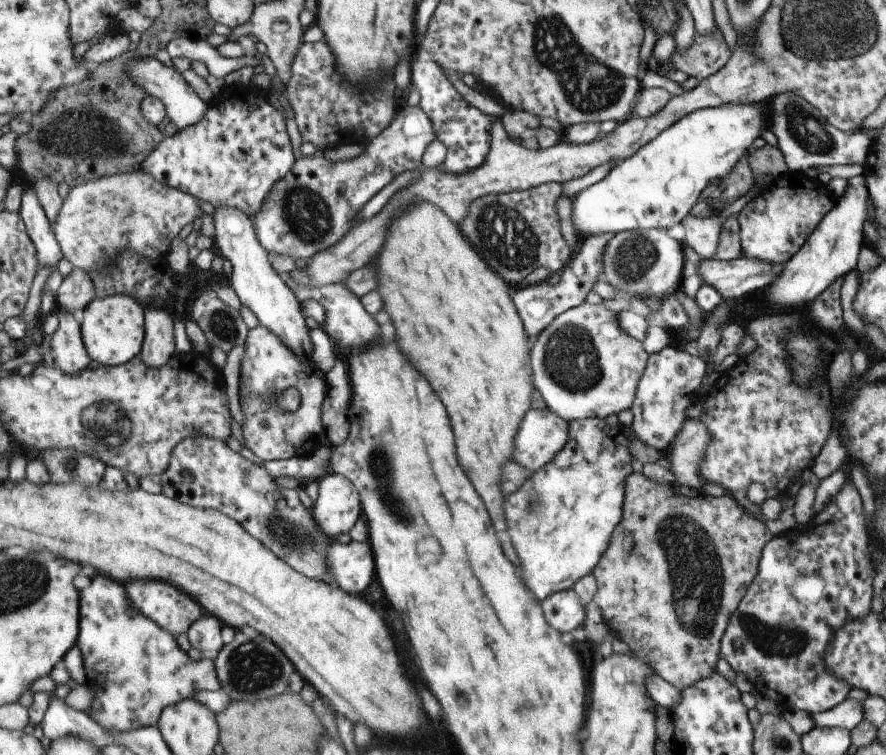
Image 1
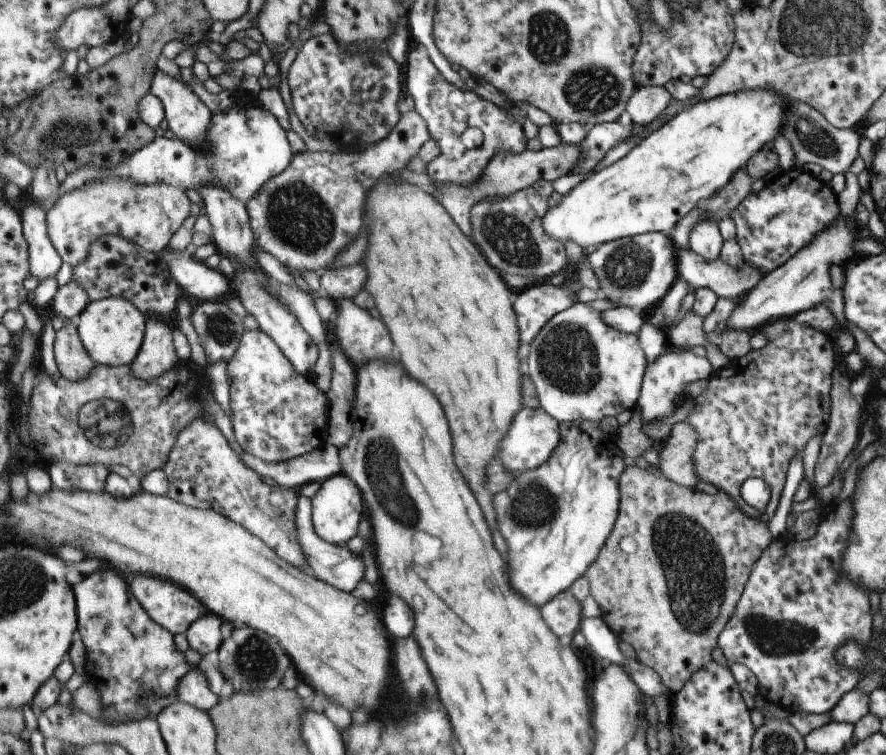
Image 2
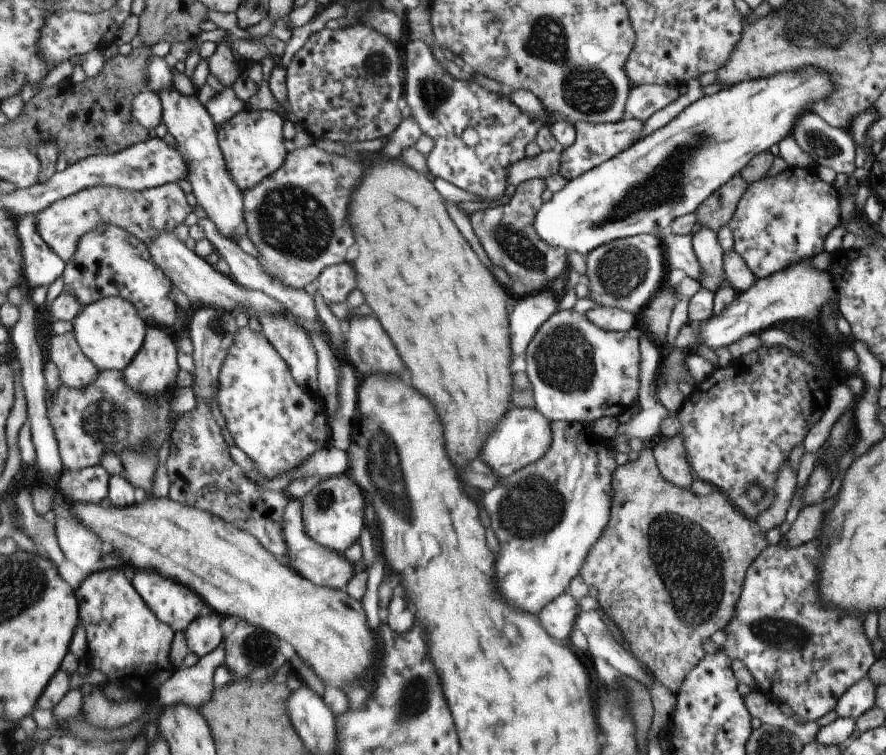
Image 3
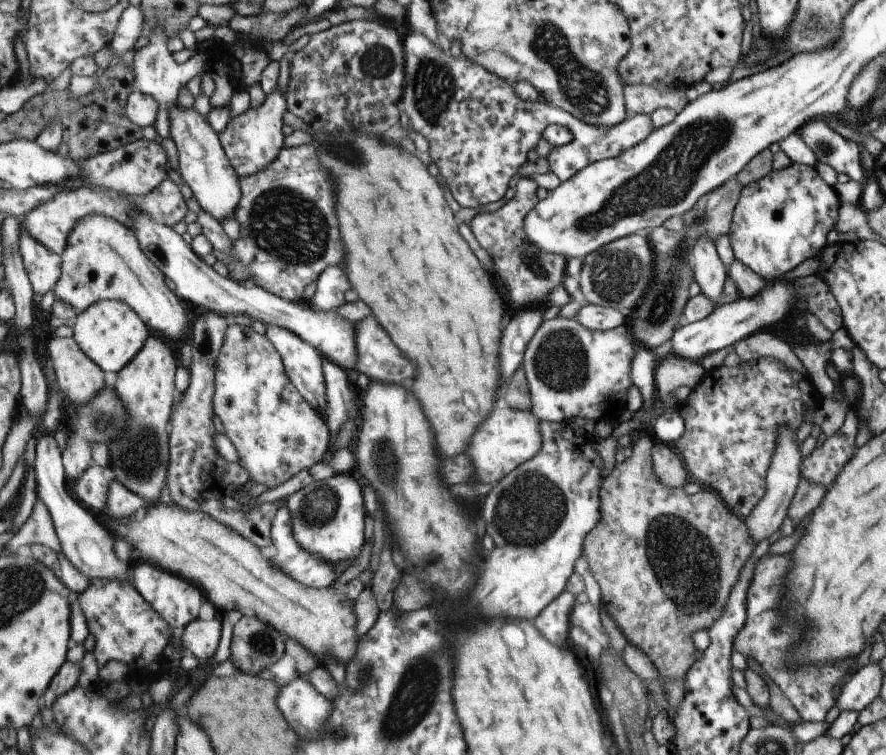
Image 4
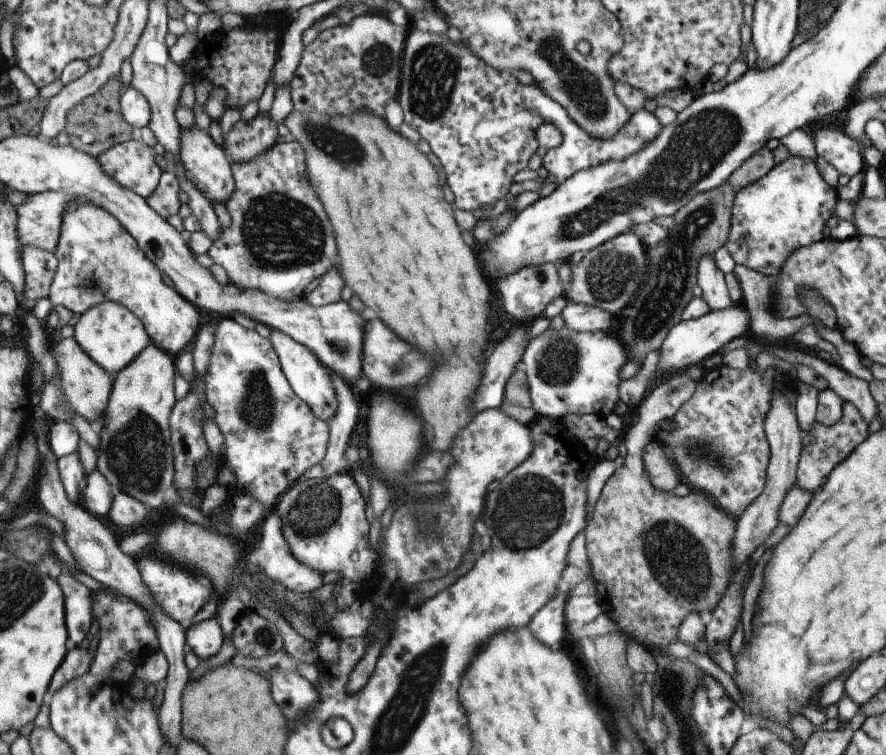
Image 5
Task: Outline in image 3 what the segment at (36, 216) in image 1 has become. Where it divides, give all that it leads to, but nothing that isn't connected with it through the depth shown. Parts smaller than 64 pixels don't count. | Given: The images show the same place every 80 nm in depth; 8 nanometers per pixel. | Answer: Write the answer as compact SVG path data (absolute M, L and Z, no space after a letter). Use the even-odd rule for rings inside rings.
M27 215L19 220L18 236L24 252L24 272L30 288L53 284L63 276L67 263L44 239L38 227L36 215Z

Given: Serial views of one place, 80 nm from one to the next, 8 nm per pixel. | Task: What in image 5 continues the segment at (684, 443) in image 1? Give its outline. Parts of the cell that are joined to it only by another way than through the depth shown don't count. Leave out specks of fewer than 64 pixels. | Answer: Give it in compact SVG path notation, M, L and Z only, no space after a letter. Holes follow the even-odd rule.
M656 440L645 444L641 462L643 462L645 474L649 476L649 484L655 490L661 490L661 492L672 491L673 488L681 484L680 476L675 470L675 464L669 462L666 449Z

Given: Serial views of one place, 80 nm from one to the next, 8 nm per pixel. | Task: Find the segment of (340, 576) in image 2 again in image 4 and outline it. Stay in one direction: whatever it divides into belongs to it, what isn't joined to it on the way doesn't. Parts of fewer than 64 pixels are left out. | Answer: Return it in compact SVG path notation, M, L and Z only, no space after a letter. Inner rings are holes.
M283 504L279 512L277 512L277 516L273 518L273 524L271 524L271 542L273 542L273 546L271 548L267 548L267 546L260 548L261 552L271 562L275 562L281 568L281 572L285 570L299 584L305 584L306 587L311 586L311 588L329 588L337 580L334 564L329 564L327 560L321 560L317 554L309 554L295 540L295 536L293 536L293 518L291 518L291 510L287 508L287 504Z

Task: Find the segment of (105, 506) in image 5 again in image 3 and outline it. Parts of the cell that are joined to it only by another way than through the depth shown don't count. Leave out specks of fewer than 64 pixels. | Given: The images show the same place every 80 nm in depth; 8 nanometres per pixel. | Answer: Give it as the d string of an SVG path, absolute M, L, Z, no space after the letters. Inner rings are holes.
M101 465L83 470L64 468L56 486L67 501L98 503L107 500L111 477Z

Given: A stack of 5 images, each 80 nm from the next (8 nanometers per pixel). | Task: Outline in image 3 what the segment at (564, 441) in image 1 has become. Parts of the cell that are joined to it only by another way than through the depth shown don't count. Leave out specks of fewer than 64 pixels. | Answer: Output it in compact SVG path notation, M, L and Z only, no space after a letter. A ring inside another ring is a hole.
M515 408L513 412L509 412L509 416L505 416L505 424L501 424L501 428L497 428L497 432L489 437L489 444L485 444L483 454L487 458L487 464L499 476L508 477L543 459L552 447L553 441L552 421L542 412L536 408Z

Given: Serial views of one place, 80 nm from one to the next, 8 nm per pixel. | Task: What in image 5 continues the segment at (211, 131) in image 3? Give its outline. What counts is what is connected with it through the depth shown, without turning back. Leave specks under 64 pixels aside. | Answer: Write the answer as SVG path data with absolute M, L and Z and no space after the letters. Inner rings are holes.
M199 125L193 128L185 128L183 130L183 146L181 146L181 158L187 170L187 176L193 180L193 184L197 184L197 188L201 188L201 192L205 194L205 198L209 198L211 202L220 202L224 206L231 200L233 192L235 192L235 177L232 172L232 161L223 148L221 143L215 142L211 138L211 134Z

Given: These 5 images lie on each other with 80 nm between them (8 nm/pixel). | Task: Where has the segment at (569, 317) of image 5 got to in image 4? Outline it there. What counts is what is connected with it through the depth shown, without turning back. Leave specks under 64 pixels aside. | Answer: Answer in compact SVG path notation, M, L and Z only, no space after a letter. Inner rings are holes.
M587 303L577 309L573 318L585 328L610 331L624 324L625 316L615 308L605 308Z

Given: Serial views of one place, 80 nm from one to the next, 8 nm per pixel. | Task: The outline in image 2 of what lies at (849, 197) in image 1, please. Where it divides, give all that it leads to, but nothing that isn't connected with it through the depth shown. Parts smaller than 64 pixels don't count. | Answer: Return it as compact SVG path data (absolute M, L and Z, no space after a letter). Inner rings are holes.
M838 212L830 227L820 230L820 233L812 238L812 242L797 251L791 260L787 260L781 268L775 268L773 272L765 274L750 291L743 295L741 304L731 311L725 329L744 330L752 334L773 318L793 316L821 302L827 304L835 320L843 324L841 290L831 288L829 266L833 264L841 266L845 260L849 261L856 256L851 246L861 232L854 213L850 217L844 217Z

